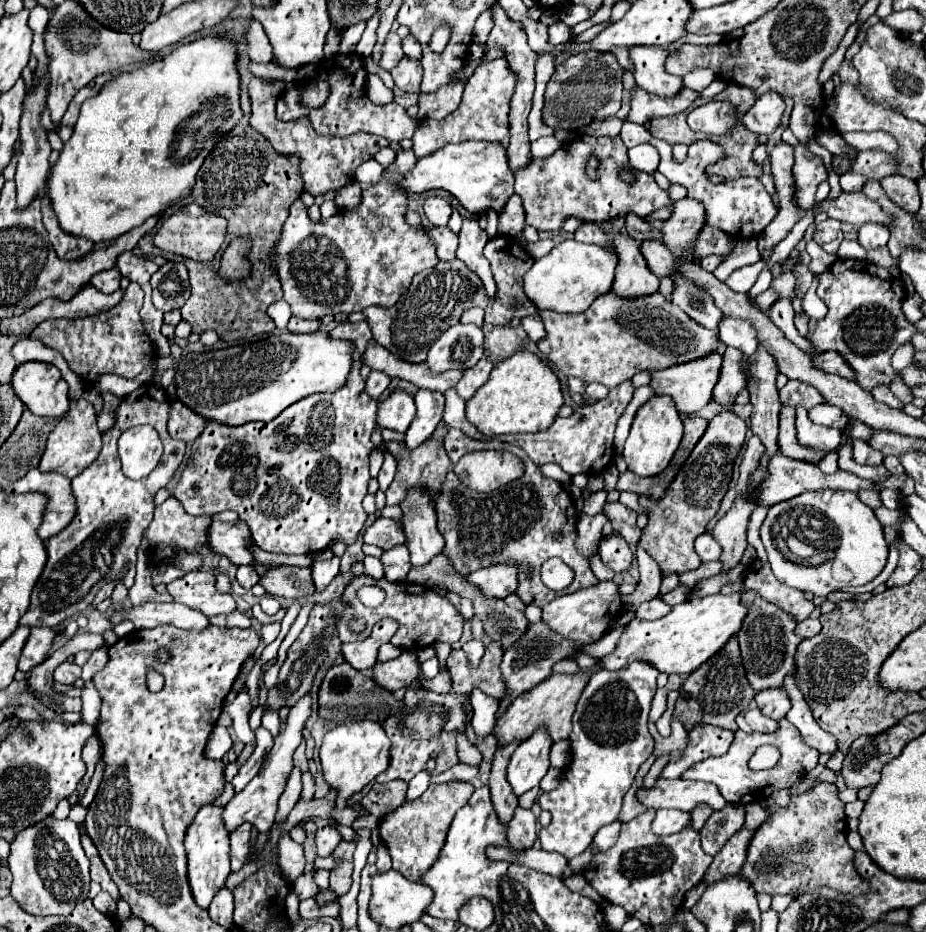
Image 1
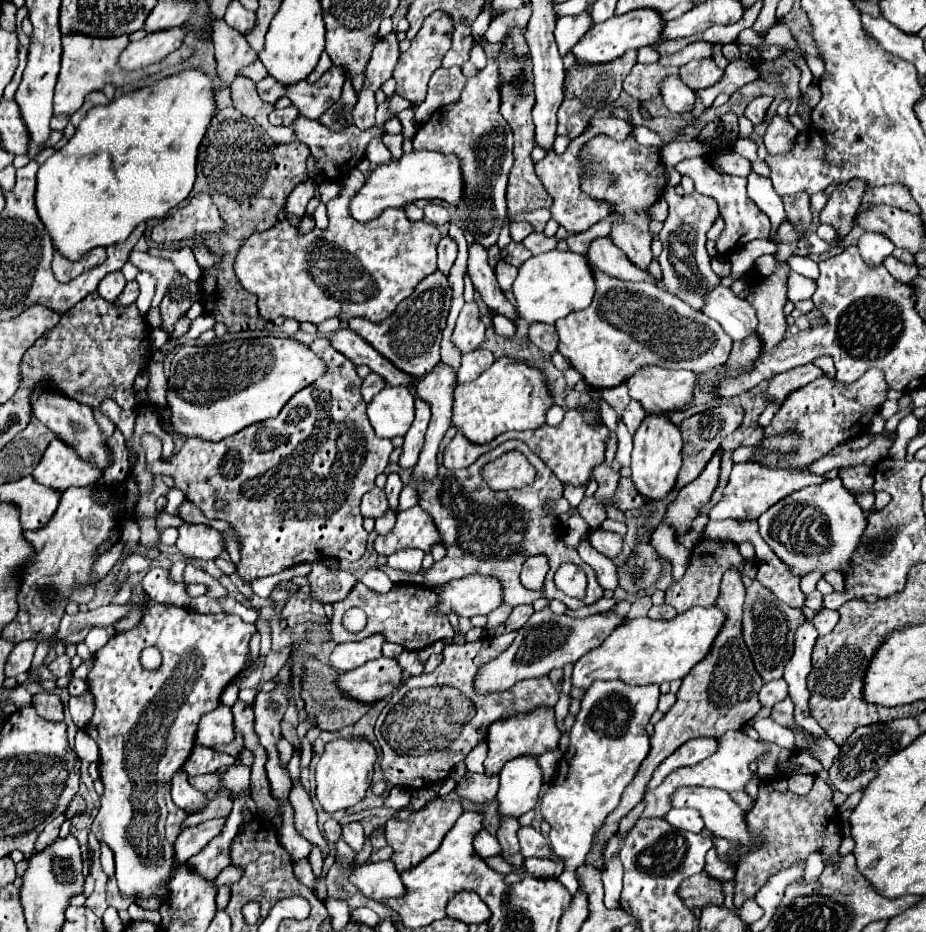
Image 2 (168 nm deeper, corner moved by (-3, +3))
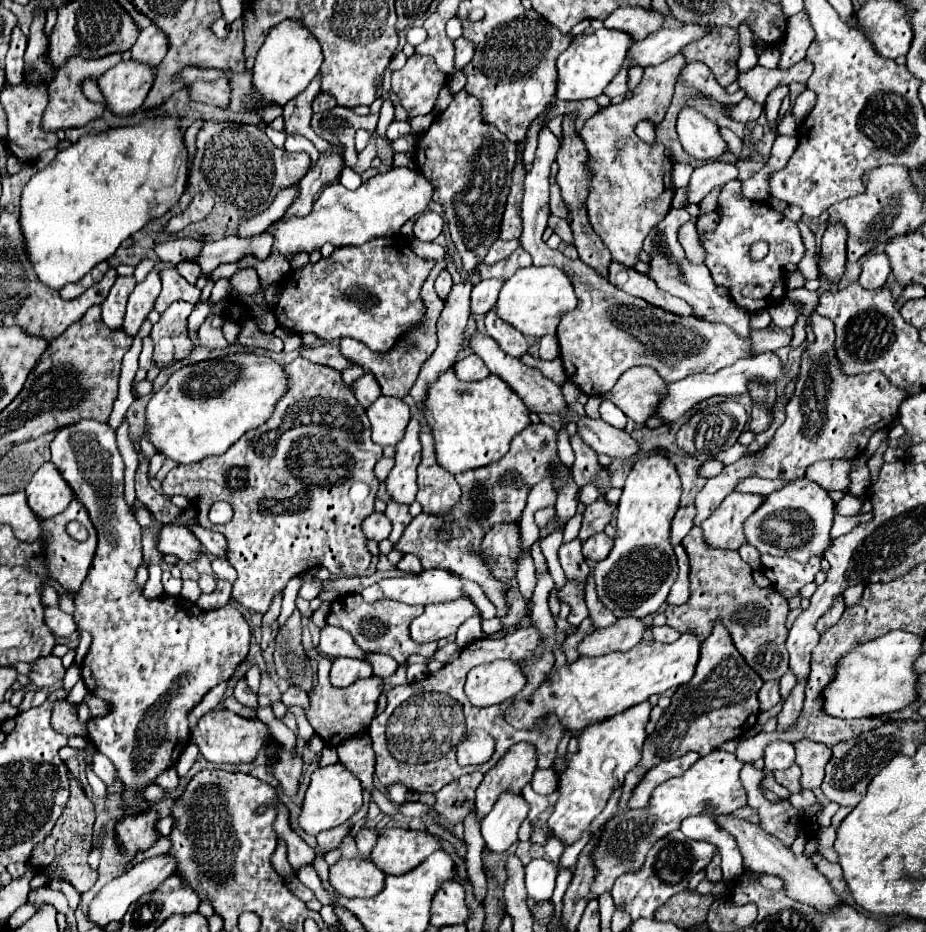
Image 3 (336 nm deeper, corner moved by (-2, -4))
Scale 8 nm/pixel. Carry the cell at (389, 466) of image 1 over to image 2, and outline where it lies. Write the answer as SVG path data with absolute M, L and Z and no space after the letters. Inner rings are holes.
M392 473L392 475L388 475L388 483L386 483L386 495L388 495L388 501L390 501L390 509L394 511L394 513L398 513L398 495L400 495L400 491L402 491L402 481L400 481L400 477L396 475L396 473Z

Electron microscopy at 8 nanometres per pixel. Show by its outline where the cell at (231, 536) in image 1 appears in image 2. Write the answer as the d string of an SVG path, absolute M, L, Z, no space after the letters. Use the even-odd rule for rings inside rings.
M182 523L178 527L178 541L176 547L180 549L182 555L190 557L190 559L216 559L222 551L222 533L216 529L210 529L206 525L190 525L190 523Z

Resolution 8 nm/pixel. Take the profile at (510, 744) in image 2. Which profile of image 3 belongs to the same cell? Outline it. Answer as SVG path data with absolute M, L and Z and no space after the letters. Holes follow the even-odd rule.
M527 742L513 744L513 748L509 748L509 752L485 774L483 782L479 784L475 798L477 816L479 818L487 816L487 812L491 812L501 792L523 790L523 786L531 782L535 768L537 768L535 746Z

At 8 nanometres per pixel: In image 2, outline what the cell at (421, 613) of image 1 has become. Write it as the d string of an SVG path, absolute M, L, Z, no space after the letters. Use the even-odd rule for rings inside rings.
M358 583L350 595L338 603L334 603L334 619L332 619L332 637L336 643L344 643L344 641L358 641L364 637L370 637L374 633L382 633L386 637L386 641L390 643L398 643L404 649L410 651L418 651L424 649L428 645L432 645L438 639L452 639L454 637L454 629L448 621L448 617L440 617L440 615L432 615L432 609L436 605L436 593L428 587L418 587L418 585L394 585L390 593L386 595L378 595L374 591L370 591L366 585ZM350 607L360 607L366 617L368 623L364 627L364 631L360 633L350 633L344 629L342 625L342 615L346 613L346 609Z

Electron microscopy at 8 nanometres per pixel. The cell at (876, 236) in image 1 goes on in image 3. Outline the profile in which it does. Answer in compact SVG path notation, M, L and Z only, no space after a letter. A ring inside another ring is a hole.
M885 252L867 254L863 260L863 266L861 266L859 284L867 290L879 288L881 284L887 282L889 272L891 272L891 266L889 266L889 256Z

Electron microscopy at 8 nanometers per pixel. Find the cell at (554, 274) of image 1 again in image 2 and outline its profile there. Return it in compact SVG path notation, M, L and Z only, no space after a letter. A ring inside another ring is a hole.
M552 249L542 255L534 255L522 263L518 269L518 277L512 285L512 293L516 299L516 311L528 323L554 323L566 317L572 311L586 309L592 303L594 295L594 277L590 271L590 263L586 255L574 251L558 251Z

